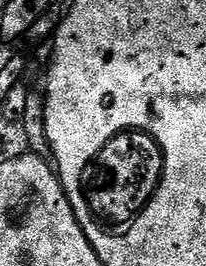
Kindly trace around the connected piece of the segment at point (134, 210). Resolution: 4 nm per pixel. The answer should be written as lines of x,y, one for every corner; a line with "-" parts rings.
125,123
113,129
106,141
82,161
78,174
82,180
80,193
100,212
115,221
114,229
123,238
132,235
132,226
140,219
140,211
150,202
166,168
166,152
156,141
148,123

